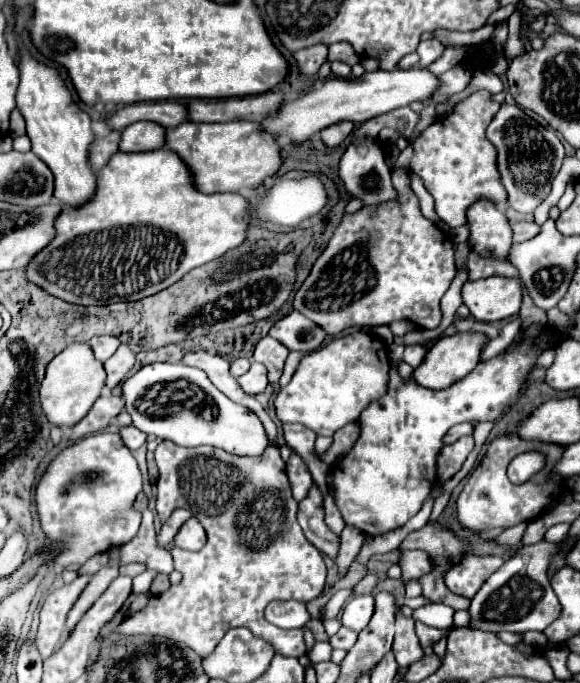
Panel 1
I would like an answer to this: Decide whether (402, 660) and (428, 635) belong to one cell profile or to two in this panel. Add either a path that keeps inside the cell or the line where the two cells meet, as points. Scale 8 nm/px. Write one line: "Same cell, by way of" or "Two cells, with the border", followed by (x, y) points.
Two cells, with the border (416, 621), (415, 632), (417, 638), (419, 639), (419, 642), (421, 643), (421, 646), (423, 647)

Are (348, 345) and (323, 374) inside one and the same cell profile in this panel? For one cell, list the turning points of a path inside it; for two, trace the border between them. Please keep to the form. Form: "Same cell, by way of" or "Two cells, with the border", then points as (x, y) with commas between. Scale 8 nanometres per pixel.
Same cell, by way of (332, 359)

